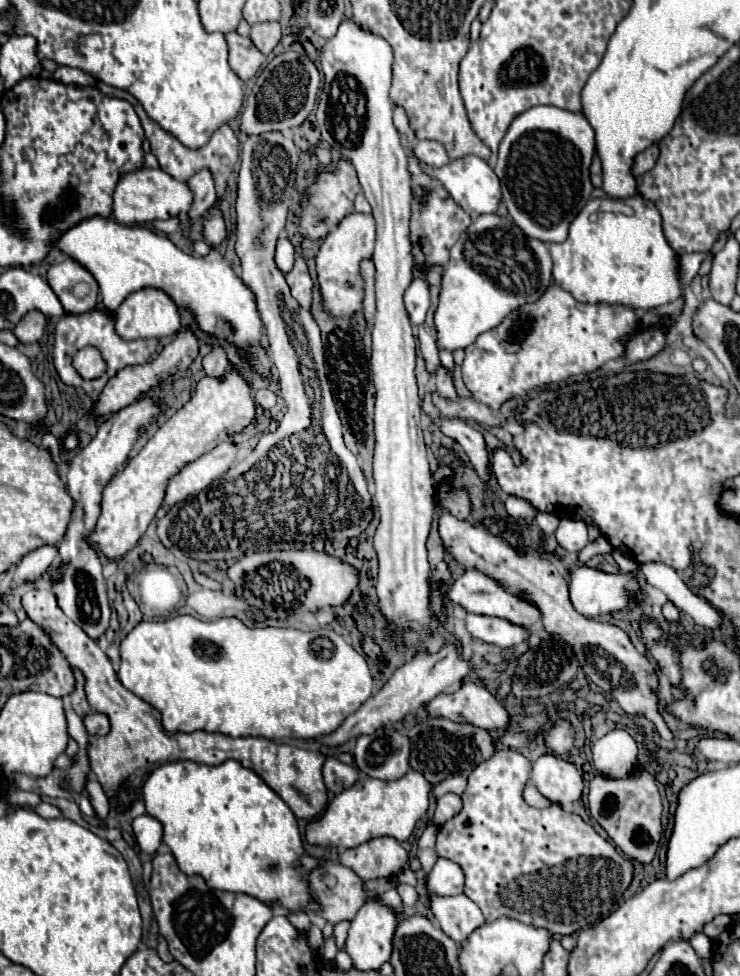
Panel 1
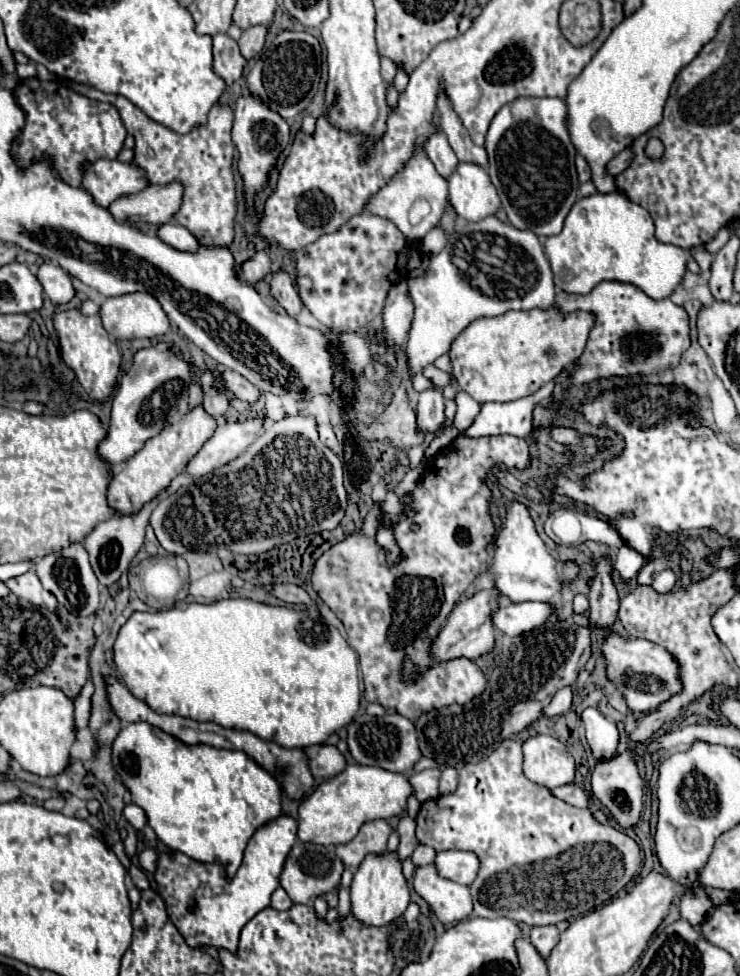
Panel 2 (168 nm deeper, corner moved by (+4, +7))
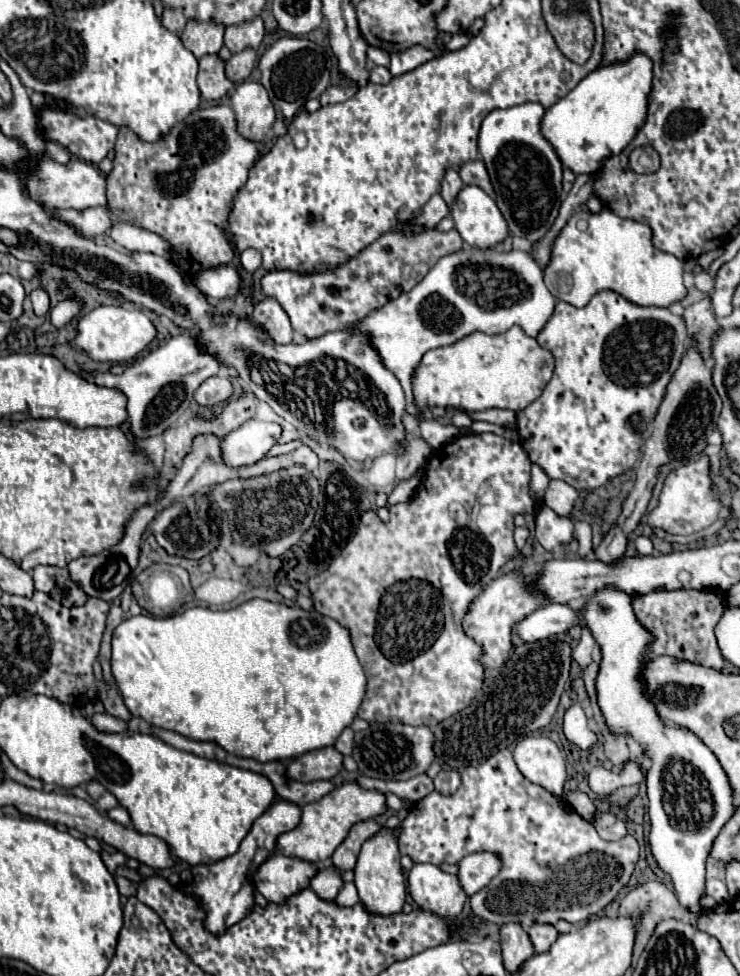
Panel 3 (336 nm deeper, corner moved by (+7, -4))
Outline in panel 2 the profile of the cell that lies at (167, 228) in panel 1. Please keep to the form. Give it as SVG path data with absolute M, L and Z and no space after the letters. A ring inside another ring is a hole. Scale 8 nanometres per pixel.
M171 181L167 185L149 185L149 189L143 189L137 193L137 197L117 199L113 205L109 205L109 211L113 217L117 217L117 221L165 225L171 223L179 213L183 191L185 187L179 181Z

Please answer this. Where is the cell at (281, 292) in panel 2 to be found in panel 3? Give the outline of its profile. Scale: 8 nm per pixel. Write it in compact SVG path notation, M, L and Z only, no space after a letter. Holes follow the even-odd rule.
M264 298L262 302L258 302L252 312L252 322L258 328L264 328L268 338L274 340L276 344L290 344L292 342L290 320L288 320L286 312L282 312L282 308L278 308L276 300Z

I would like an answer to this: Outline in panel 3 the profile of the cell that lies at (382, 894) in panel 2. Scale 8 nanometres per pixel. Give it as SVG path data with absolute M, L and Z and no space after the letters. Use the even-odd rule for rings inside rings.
M380 828L372 838L364 842L354 868L354 884L358 888L360 902L366 904L368 912L376 912L376 914L402 912L406 900L406 882L400 866L400 852L398 852L398 840L394 836L394 830Z

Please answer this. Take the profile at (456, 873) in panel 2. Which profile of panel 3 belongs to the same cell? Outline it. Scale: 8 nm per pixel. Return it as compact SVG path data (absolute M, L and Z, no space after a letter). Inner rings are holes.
M474 852L460 860L458 878L462 880L462 888L468 896L482 890L498 872L502 860L498 854L492 852Z

